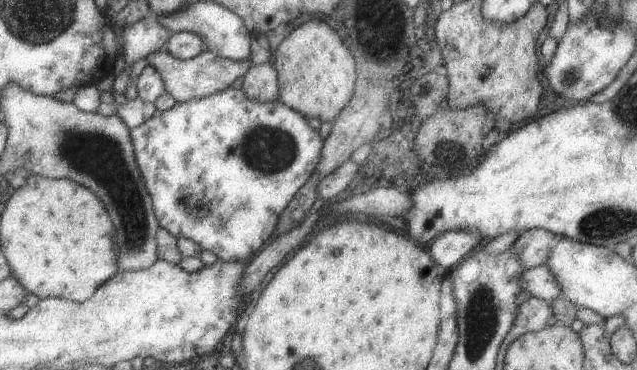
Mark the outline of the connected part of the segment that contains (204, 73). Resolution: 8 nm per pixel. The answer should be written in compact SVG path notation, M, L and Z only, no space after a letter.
M167 48L152 51L145 60L148 65L156 67L160 71L165 81L167 93L171 94L177 102L190 101L190 99L200 99L224 91L236 83L236 79L246 76L248 70L253 65L253 60L236 61L234 59L224 59L216 55L214 51L206 50L204 53L193 57L192 59L180 59L170 53Z

